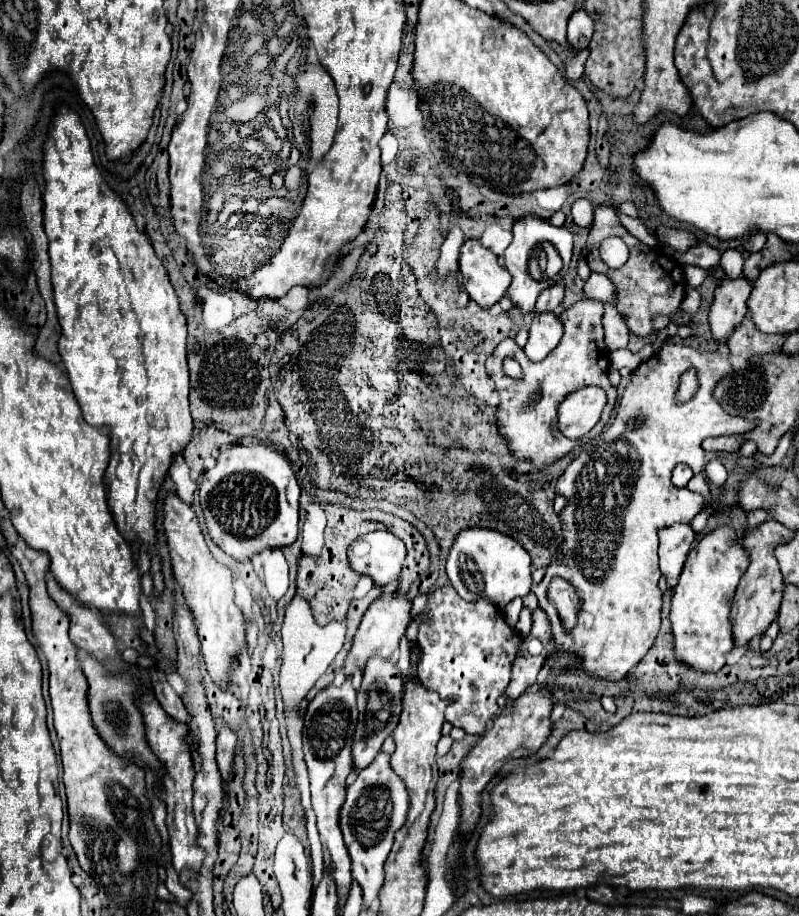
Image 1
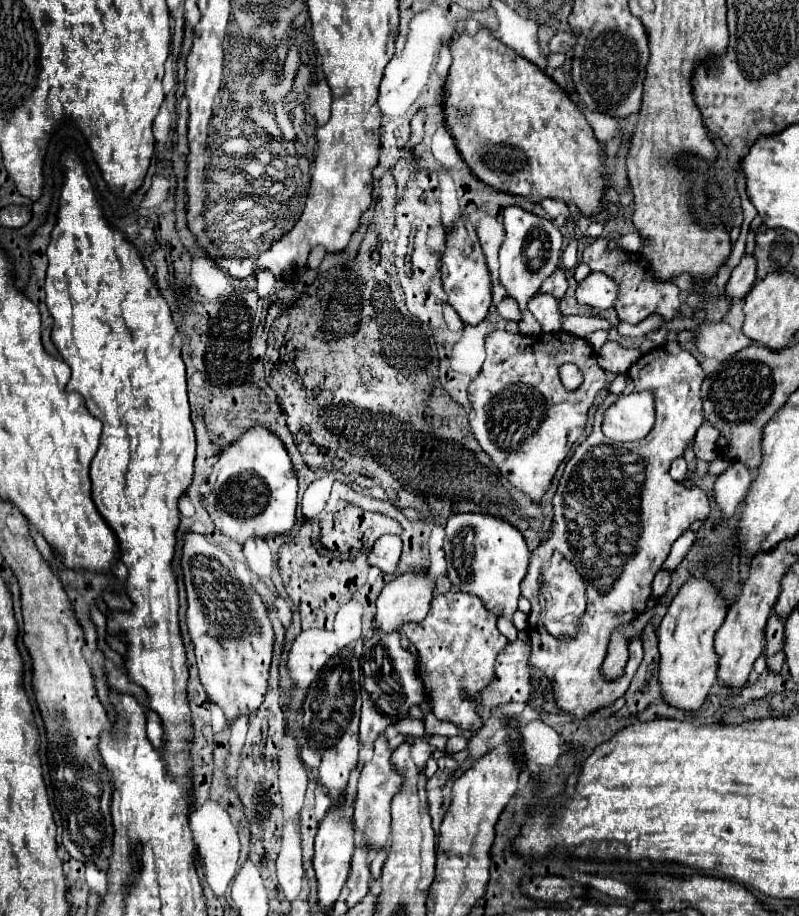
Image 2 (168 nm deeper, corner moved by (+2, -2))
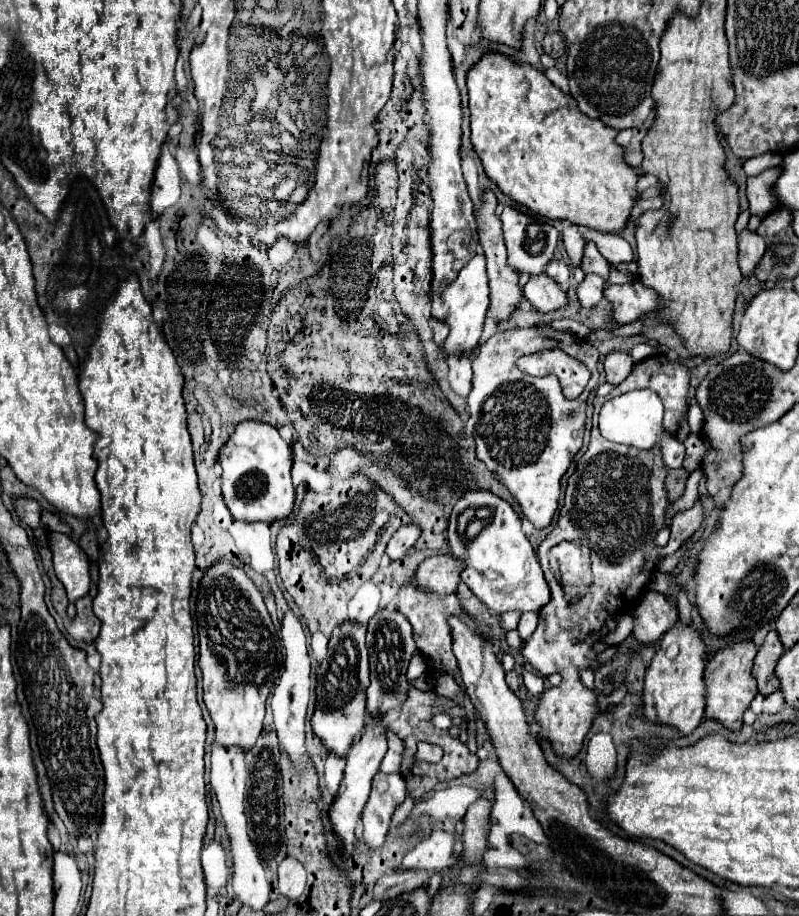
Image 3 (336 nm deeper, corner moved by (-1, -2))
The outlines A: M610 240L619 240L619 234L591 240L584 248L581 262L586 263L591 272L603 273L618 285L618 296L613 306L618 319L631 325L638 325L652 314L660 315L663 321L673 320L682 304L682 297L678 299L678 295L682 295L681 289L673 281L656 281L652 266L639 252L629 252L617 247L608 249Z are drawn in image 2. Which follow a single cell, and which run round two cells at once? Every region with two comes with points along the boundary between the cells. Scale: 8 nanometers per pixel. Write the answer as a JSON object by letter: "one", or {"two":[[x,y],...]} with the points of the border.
{"A":"one"}

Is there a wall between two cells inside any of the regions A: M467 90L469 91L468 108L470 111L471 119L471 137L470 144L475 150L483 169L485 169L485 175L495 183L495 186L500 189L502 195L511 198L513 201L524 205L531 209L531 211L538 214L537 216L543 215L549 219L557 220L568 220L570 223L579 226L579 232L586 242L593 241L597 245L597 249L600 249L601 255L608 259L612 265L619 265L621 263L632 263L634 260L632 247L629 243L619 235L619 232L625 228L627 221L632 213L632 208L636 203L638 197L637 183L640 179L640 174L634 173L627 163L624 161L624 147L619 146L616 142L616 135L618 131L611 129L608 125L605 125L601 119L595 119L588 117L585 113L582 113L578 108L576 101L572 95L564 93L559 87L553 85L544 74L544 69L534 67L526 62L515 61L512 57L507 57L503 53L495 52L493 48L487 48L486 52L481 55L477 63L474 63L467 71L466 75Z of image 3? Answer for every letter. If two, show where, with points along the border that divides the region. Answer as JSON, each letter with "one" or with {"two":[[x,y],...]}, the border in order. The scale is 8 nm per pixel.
{"A":{"two":[[579,226],[583,225],[598,231],[618,234]]}}

